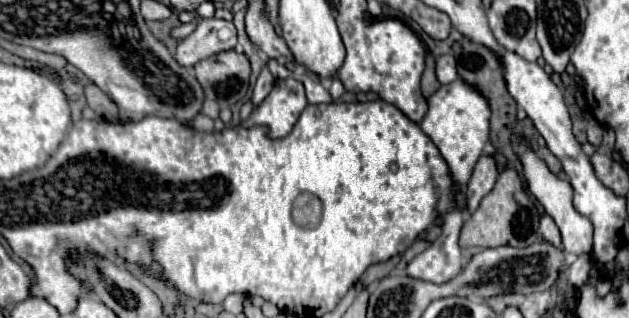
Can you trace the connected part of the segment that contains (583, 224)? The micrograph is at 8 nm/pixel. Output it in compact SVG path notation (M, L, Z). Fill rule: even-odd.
M522 140L518 146L516 146L516 152L520 156L520 162L524 166L524 176L528 180L528 188L530 192L538 198L538 202L544 206L546 214L556 222L556 226L560 228L560 234L562 234L562 244L564 244L564 250L570 252L570 254L590 254L592 252L592 222L578 214L572 206L572 186L568 180L562 180L558 178L556 174L552 174L548 170L548 166L544 164L544 160L532 152L526 144L526 140Z

